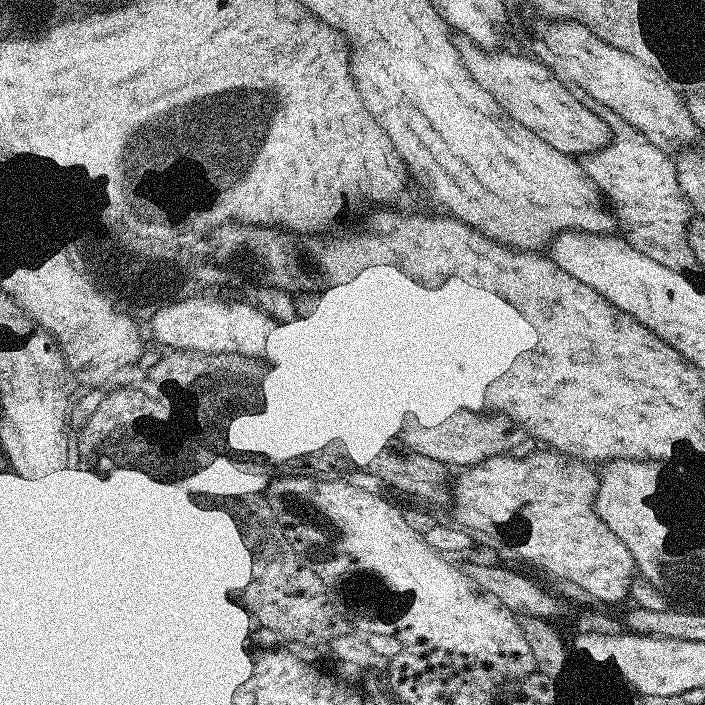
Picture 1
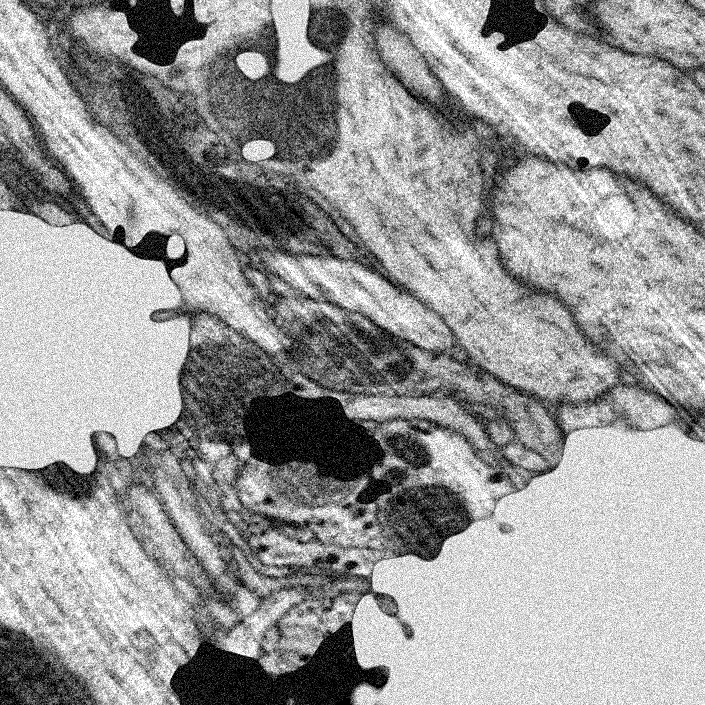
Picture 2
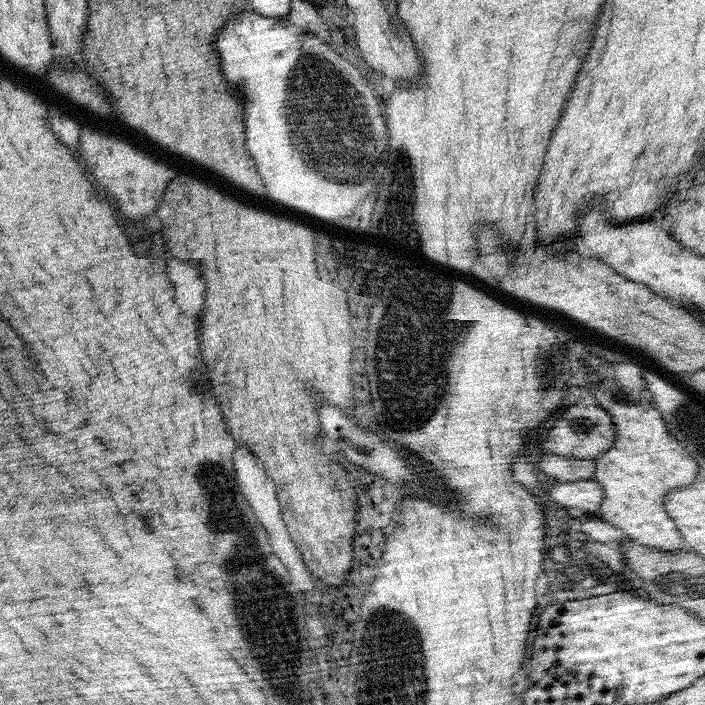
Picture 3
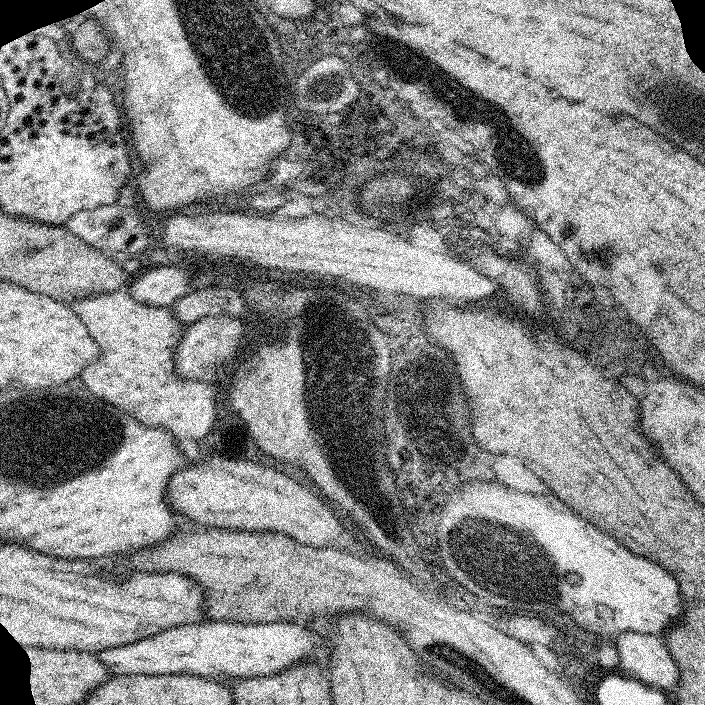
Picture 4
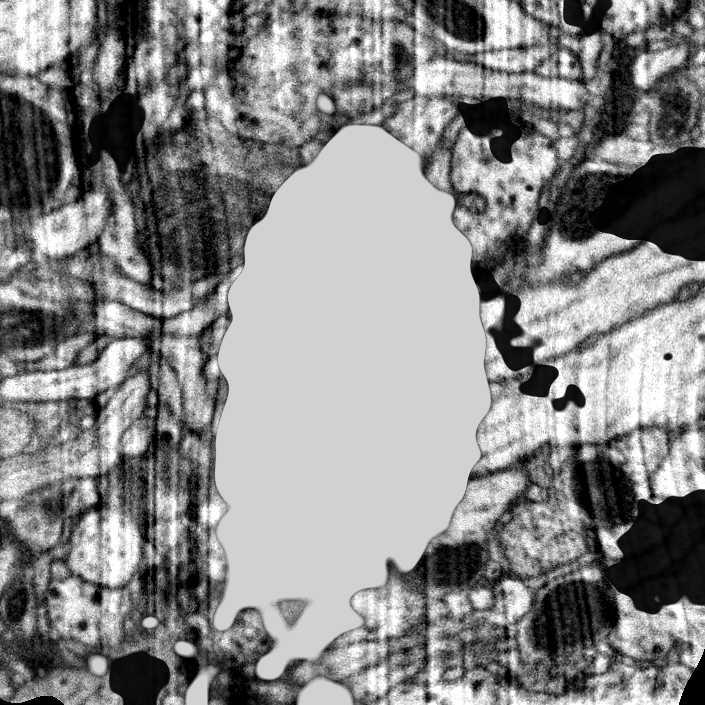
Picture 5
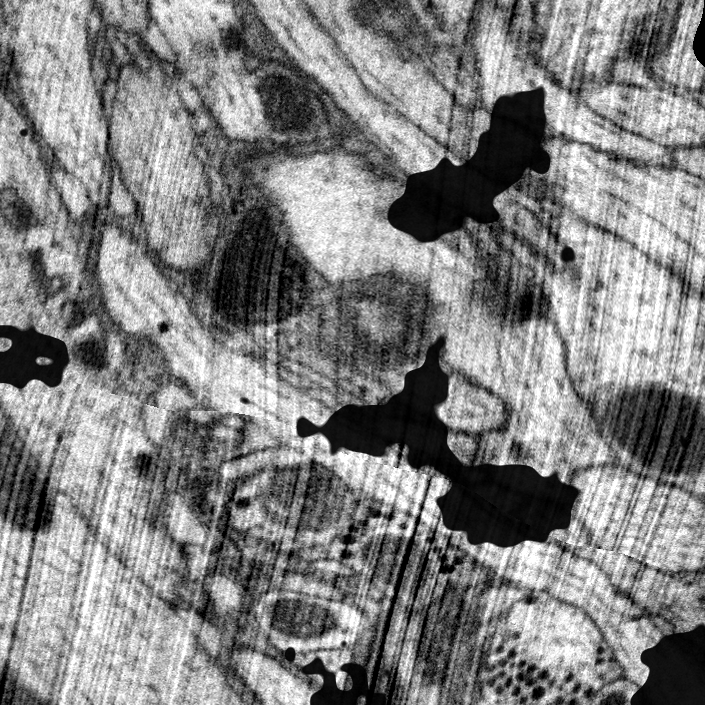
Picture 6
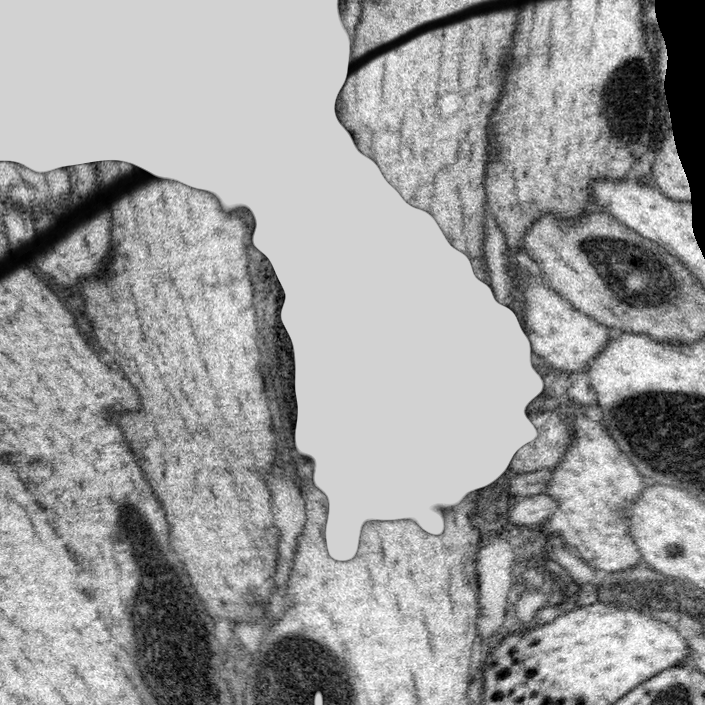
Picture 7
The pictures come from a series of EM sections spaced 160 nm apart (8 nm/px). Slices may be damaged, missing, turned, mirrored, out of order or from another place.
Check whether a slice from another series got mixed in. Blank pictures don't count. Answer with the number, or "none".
5

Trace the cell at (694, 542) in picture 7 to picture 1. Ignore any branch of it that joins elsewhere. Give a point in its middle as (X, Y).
(538, 505)

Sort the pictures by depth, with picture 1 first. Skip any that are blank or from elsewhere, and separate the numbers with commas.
1, 2, 6, 4, 3, 7

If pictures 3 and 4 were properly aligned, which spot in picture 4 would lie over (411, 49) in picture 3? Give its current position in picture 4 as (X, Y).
(464, 668)

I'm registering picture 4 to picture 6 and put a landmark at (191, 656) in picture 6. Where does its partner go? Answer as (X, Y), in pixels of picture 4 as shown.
(411, 0)

